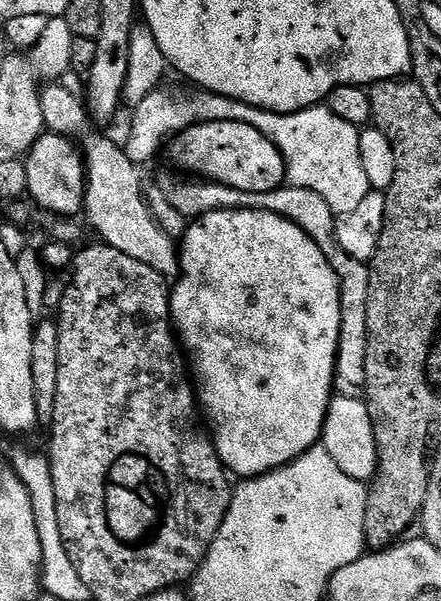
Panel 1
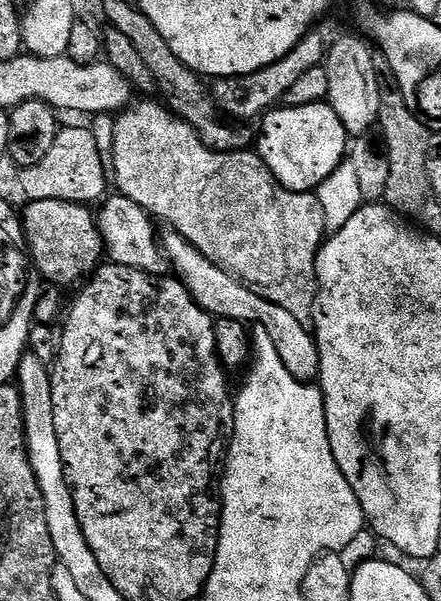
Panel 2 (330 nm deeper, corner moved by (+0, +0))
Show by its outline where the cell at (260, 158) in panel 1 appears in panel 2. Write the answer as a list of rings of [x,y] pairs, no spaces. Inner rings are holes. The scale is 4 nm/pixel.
[[[327,102],[307,104],[297,108],[277,106],[263,117],[260,132],[258,128],[258,155],[270,166],[270,174],[278,178],[283,188],[289,188],[291,192],[312,192],[339,164],[343,164],[350,152],[350,137],[348,131],[342,126],[342,118],[334,114],[332,105]]]

